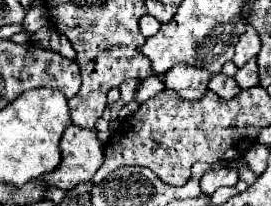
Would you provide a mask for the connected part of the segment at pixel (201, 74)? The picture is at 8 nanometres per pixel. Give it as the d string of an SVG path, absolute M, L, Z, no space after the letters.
M175 65L169 73L165 73L165 87L177 91L183 99L195 101L207 93L207 83L213 73L207 69Z

